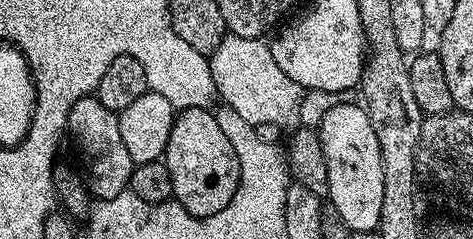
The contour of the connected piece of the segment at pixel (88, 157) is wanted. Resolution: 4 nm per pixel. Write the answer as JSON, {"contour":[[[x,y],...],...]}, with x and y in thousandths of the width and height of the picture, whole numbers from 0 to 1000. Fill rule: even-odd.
{"contour":[[[180,397],[163,414],[163,431],[154,431],[154,456],[146,464],[142,556],[159,586],[159,607],[175,653],[175,690],[184,703],[180,770],[190,820],[220,841],[264,803],[277,770],[281,678],[256,582],[249,473],[230,464],[230,448],[222,448],[207,402]]]}

